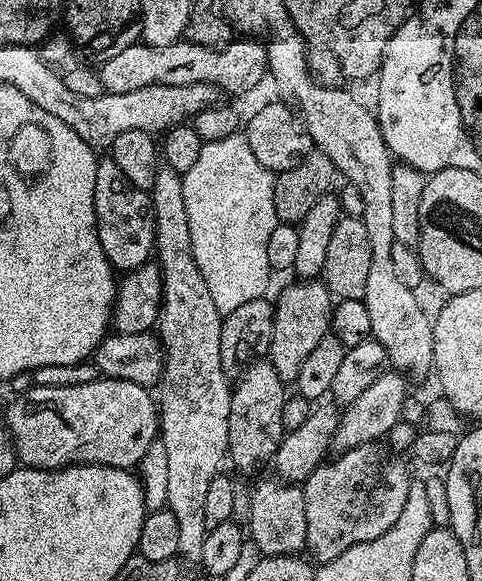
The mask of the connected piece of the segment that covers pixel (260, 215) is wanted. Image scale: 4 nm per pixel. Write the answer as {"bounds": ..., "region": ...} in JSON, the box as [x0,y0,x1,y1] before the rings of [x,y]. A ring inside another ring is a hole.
{"bounds":[182,133,280,316],"region":[[[241,133],[228,136],[224,140],[203,142],[196,164],[192,164],[192,168],[188,168],[188,172],[182,175],[184,209],[188,211],[188,232],[192,240],[194,259],[200,268],[200,276],[204,276],[204,284],[208,284],[208,293],[212,296],[212,301],[224,316],[236,312],[236,308],[242,307],[250,300],[263,297],[267,293],[265,291],[266,285],[269,284],[270,277],[272,277],[272,271],[268,264],[268,236],[272,236],[272,232],[280,225],[276,216],[276,204],[274,203],[274,179],[275,175],[266,170],[264,164],[260,164],[260,160],[256,160],[256,156],[252,156],[252,148],[248,148],[245,137]]]}

